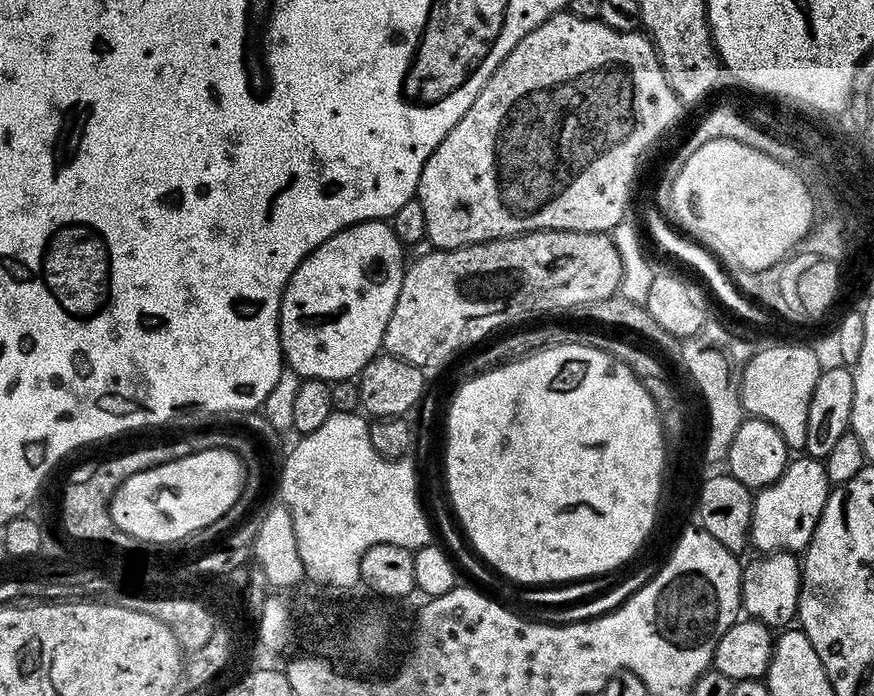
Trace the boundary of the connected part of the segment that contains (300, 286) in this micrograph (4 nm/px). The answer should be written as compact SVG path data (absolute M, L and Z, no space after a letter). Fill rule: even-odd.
M366 220L353 224L351 228L344 228L341 232L322 242L308 257L296 267L294 274L288 280L284 288L284 296L280 300L280 351L284 353L287 367L297 376L306 380L348 380L359 377L360 372L381 351L386 326L390 322L390 314L394 310L394 302L398 302L398 290L402 290L402 278L406 271L406 259L404 260L404 248L396 237L396 232L391 228L391 223L384 220Z

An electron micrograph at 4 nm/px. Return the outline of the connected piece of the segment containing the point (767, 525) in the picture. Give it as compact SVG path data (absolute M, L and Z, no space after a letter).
M807 454L789 459L784 473L773 484L755 493L752 502L752 530L750 544L757 553L803 553L812 540L818 526L818 518L828 501L830 485L823 460L815 460Z

